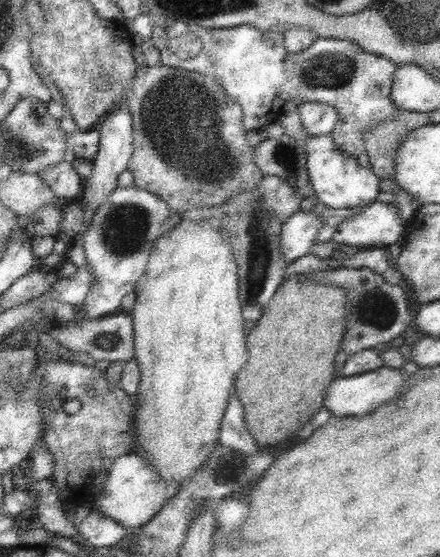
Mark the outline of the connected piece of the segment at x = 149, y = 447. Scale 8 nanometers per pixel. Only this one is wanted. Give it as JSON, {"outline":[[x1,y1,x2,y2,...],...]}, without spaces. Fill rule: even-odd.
{"outline":[[199,220,198,222,190,222,186,228,182,223,176,221,172,224,165,237,158,238,155,248,150,254,147,270,139,279,134,289,136,299,134,302,134,310,132,312,133,331,134,331,134,356,138,361,140,369,140,387,135,395,136,412,134,414,134,424,136,424,136,434,138,434,138,450,140,457,144,457,162,481,166,483,174,483,180,486,181,482,192,476,207,461,214,447,219,444,219,432,221,429,222,417,228,406,230,396,234,392,234,382,236,382,236,374,242,370,244,362,248,360,248,348,246,348,246,330,244,330,244,318,241,310,241,302,239,299,239,275,238,266,233,256,231,244,225,240,224,234,218,229,218,220]]}

